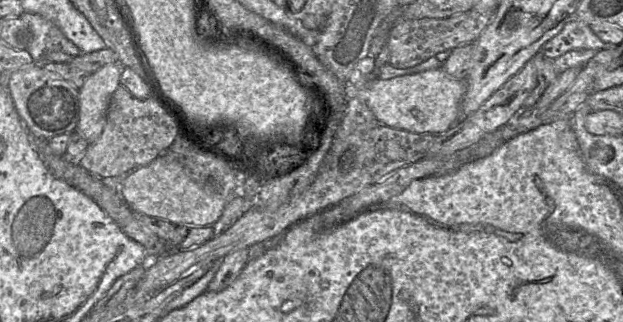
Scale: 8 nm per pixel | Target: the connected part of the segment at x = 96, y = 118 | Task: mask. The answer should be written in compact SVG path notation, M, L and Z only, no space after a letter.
M119 63L107 64L90 74L79 88L79 119L75 131L89 145L103 132L110 99L120 85L122 68Z

